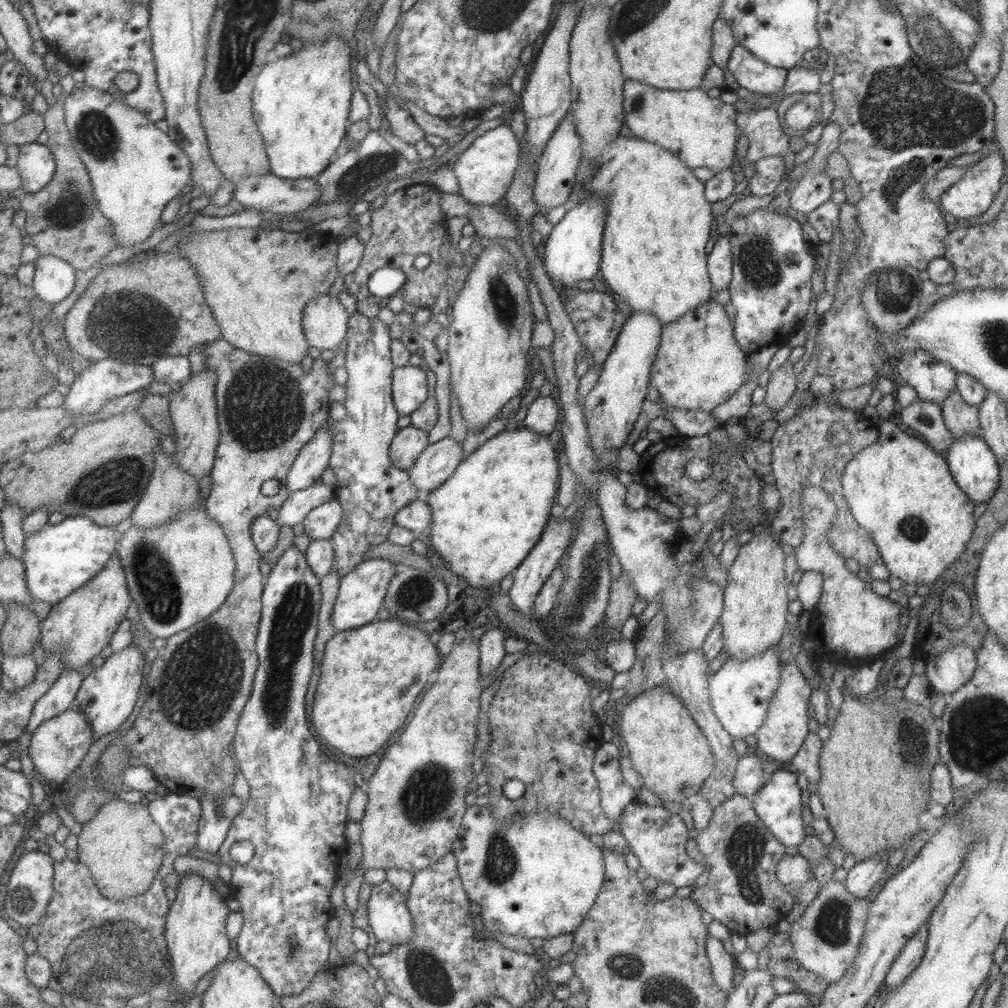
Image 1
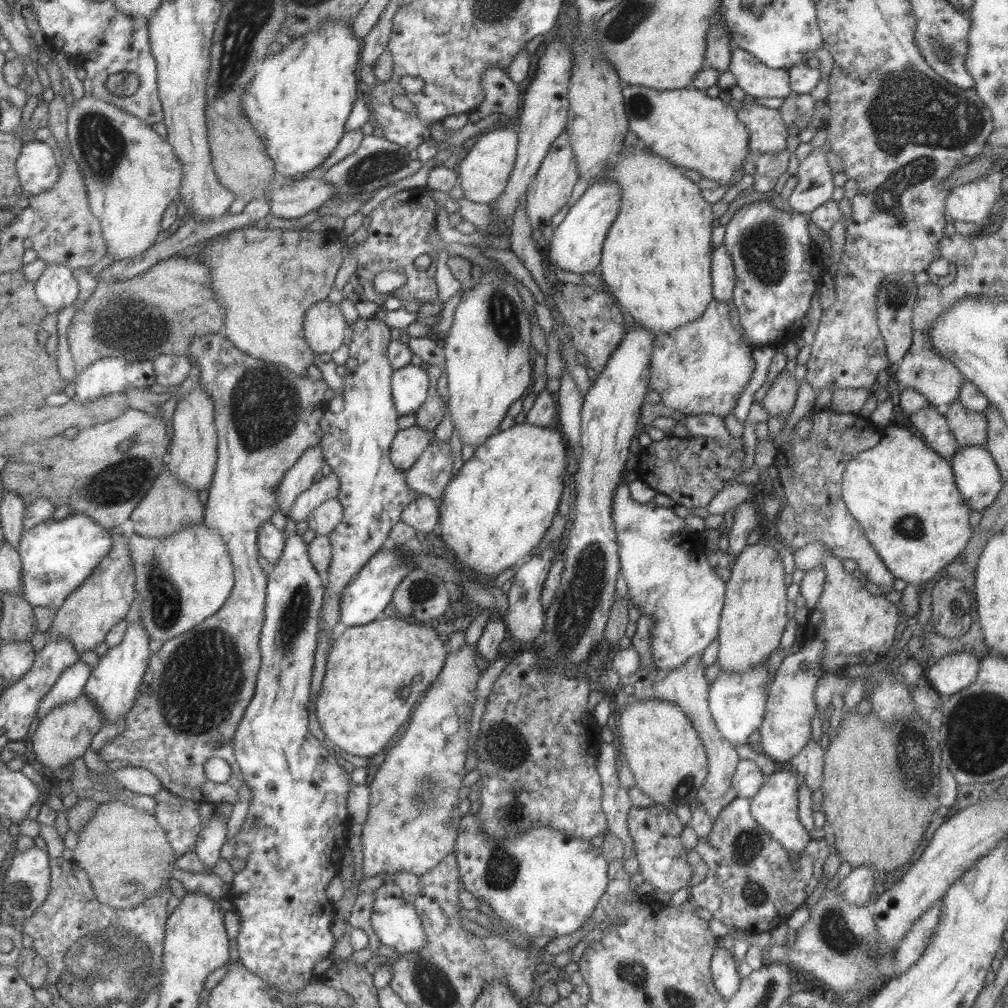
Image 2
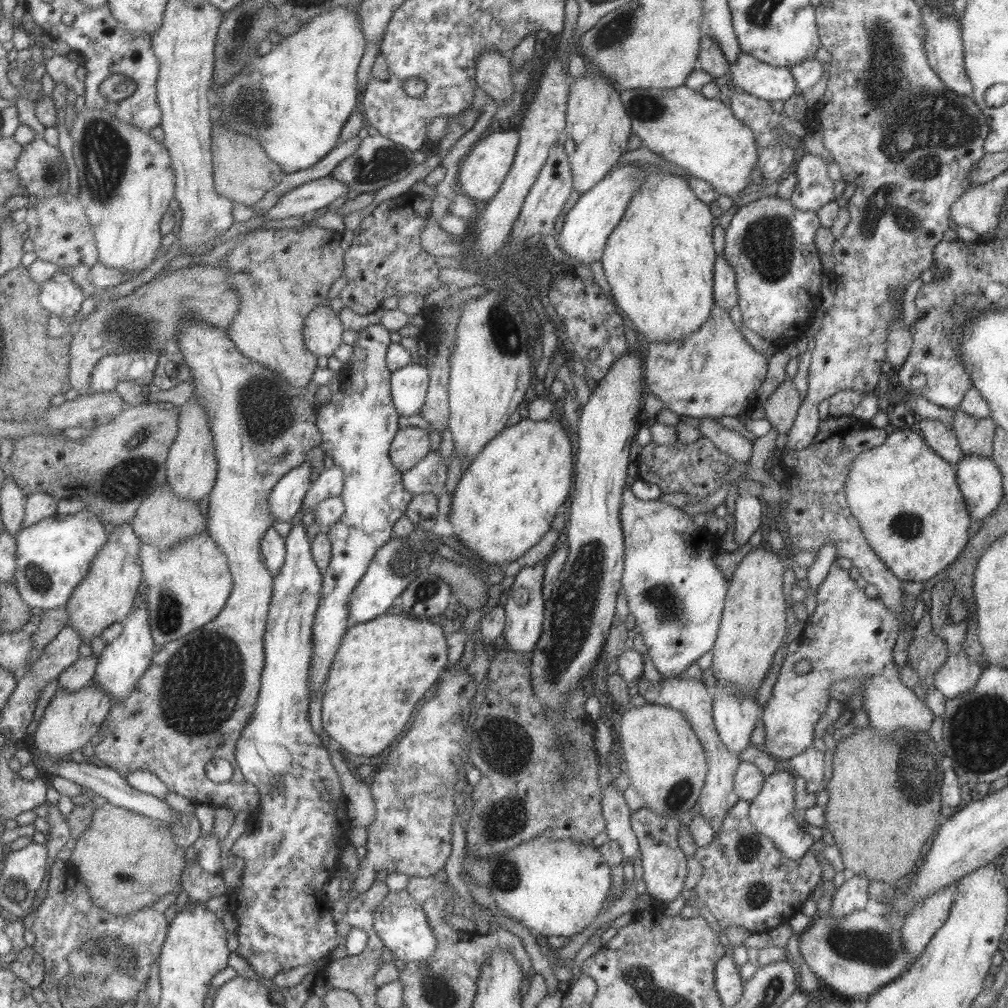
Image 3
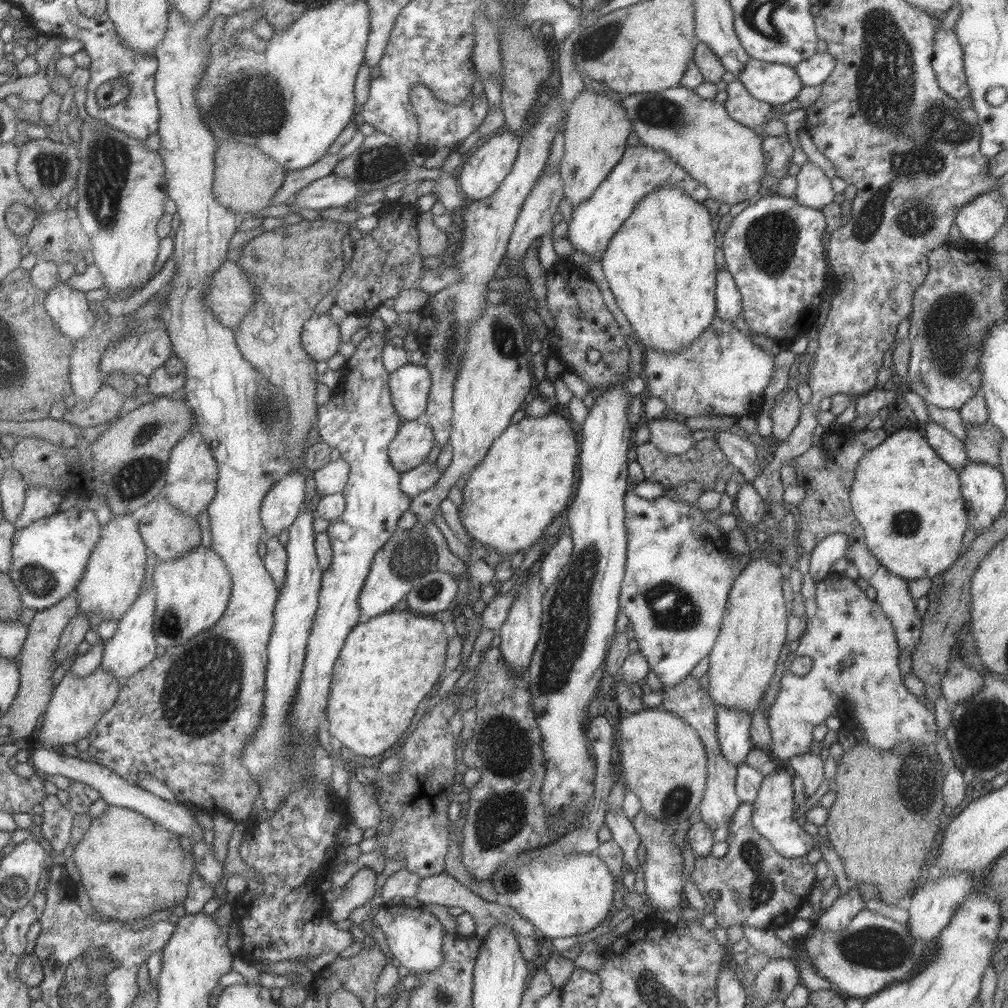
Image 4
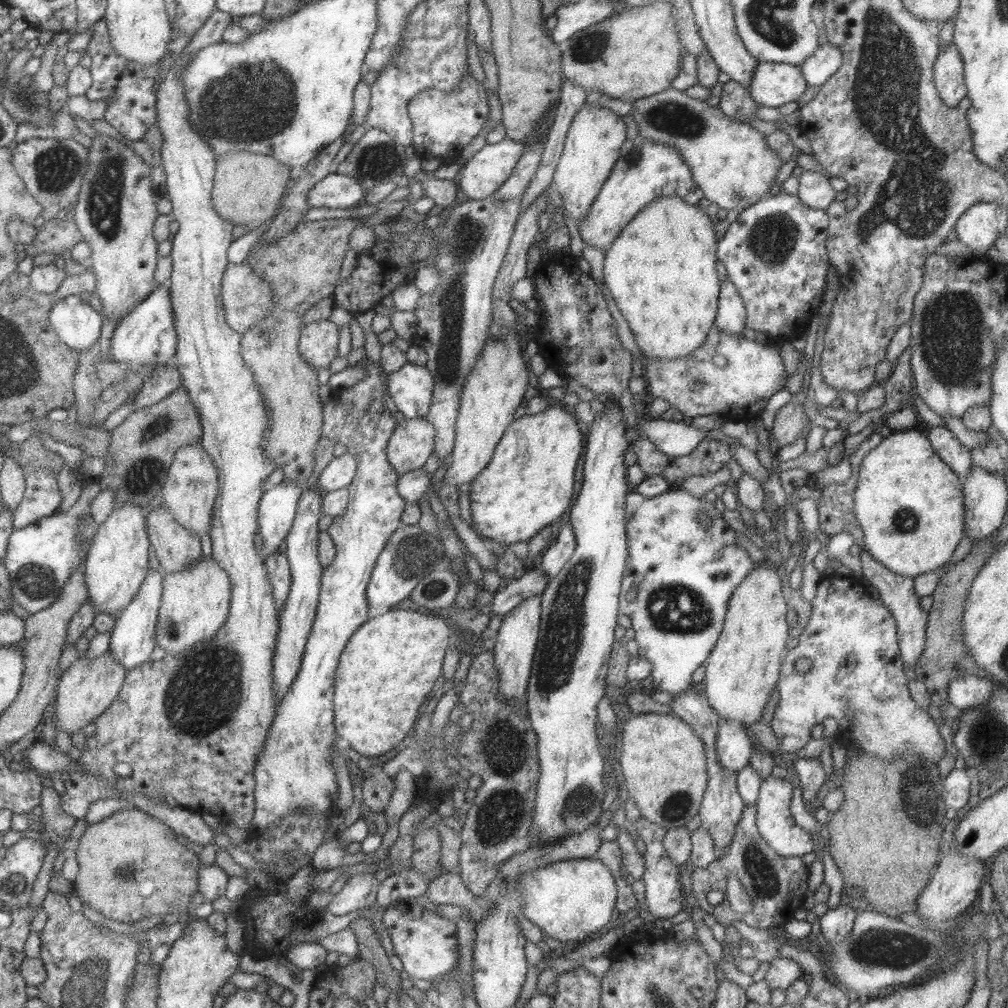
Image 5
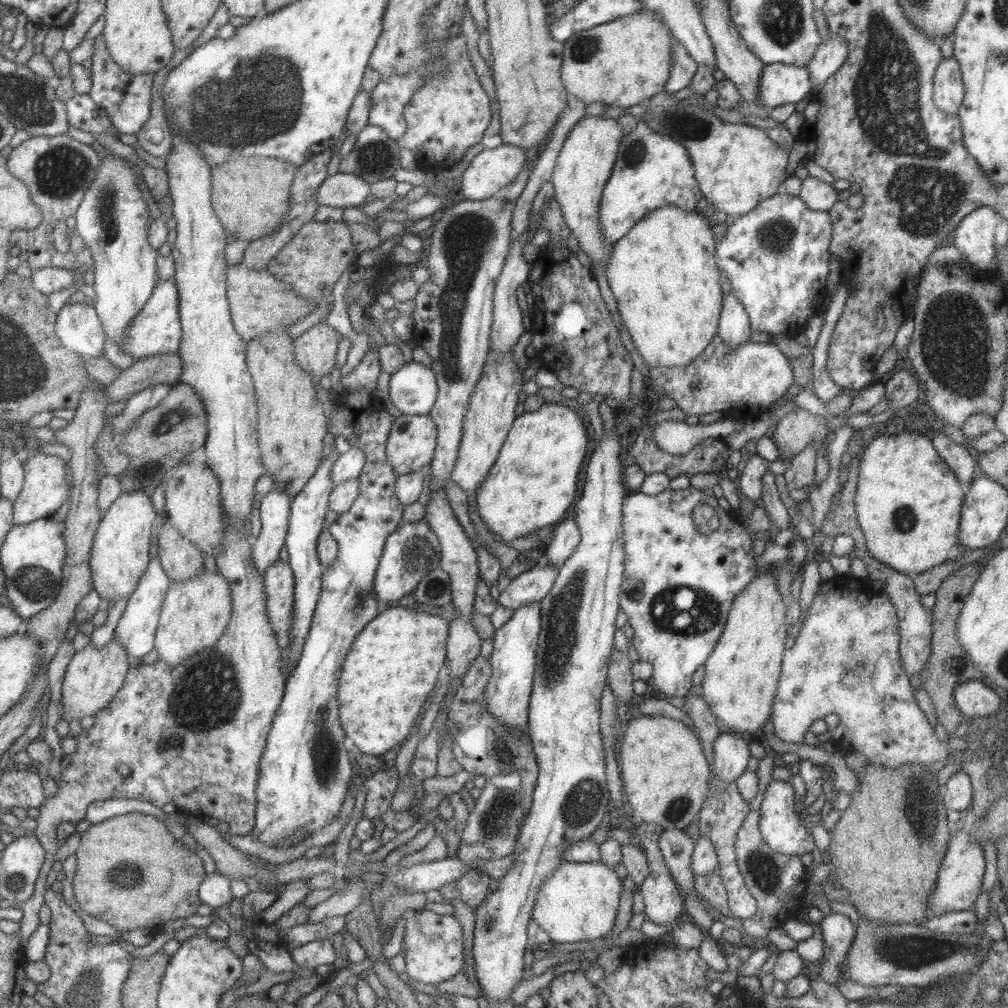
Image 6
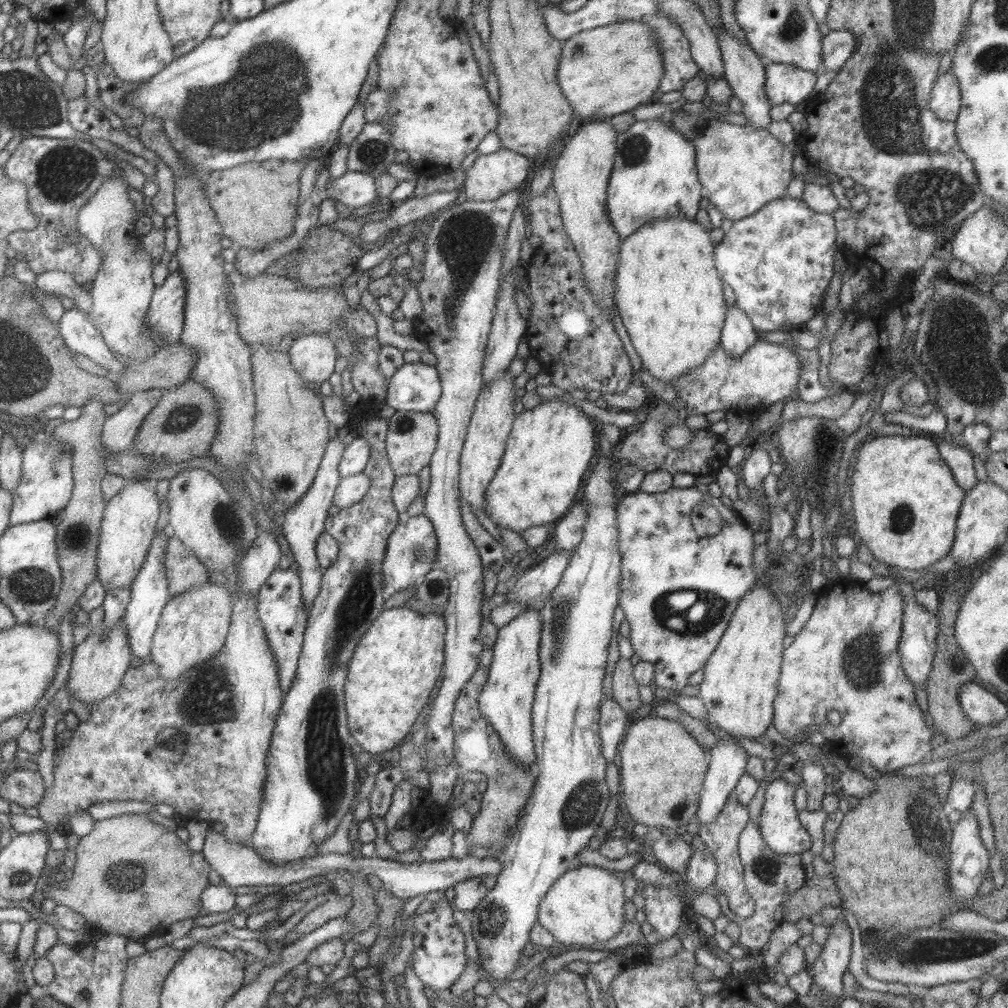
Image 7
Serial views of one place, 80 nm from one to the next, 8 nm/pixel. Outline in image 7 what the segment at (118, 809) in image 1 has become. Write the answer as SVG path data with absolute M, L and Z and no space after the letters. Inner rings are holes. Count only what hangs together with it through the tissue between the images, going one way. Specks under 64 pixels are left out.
M145 813L143 814L120 814L119 816L113 816L106 818L105 820L95 821L93 828L85 835L80 837L78 843L75 845L74 852L76 854L76 861L72 871L66 878L65 888L59 888L58 891L47 894L51 896L51 900L56 904L65 906L73 912L77 912L84 922L89 924L95 924L97 927L93 934L111 933L124 939L125 942L142 942L149 937L163 933L173 923L179 922L184 919L195 919L198 917L199 910L202 908L201 900L199 896L201 892L208 886L207 873L211 869L207 864L207 861L203 858L201 852L191 851L185 842L183 842L174 831L169 831L165 827L156 824L149 820Z

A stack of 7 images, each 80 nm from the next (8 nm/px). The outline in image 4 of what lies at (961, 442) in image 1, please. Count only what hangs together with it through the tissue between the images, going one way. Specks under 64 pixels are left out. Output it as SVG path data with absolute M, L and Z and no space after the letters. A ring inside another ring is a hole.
M967 462L958 472L960 491L965 501L969 528L975 528L976 534L982 533L993 521L1001 519L1006 499L1005 485L998 468L983 462Z

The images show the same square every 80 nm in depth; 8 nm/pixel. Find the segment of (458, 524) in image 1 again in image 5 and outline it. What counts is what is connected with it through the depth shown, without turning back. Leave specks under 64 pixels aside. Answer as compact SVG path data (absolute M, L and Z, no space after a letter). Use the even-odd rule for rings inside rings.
M547 408L540 414L513 420L497 442L489 464L481 474L477 474L474 482L469 483L469 508L476 534L507 547L509 544L527 543L541 528L559 518L573 496L573 476L581 450L581 434L570 409Z

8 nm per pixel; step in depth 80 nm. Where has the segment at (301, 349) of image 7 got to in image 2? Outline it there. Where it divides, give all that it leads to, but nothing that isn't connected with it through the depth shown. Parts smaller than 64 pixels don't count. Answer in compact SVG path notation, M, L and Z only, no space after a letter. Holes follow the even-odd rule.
M327 298L315 301L303 317L304 341L314 353L330 354L343 344L347 326L339 304Z

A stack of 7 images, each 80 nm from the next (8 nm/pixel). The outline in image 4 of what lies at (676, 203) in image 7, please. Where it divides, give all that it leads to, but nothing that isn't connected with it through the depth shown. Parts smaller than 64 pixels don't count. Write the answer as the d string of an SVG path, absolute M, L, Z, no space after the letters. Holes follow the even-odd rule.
M642 143L637 146L627 145L619 162L609 171L603 182L583 200L579 206L572 208L571 219L566 230L566 239L574 251L587 256L602 256L613 233L631 214L633 206L651 189L671 185L684 190L695 202L702 203L709 199L707 187L691 178L680 166L662 150L653 150Z

